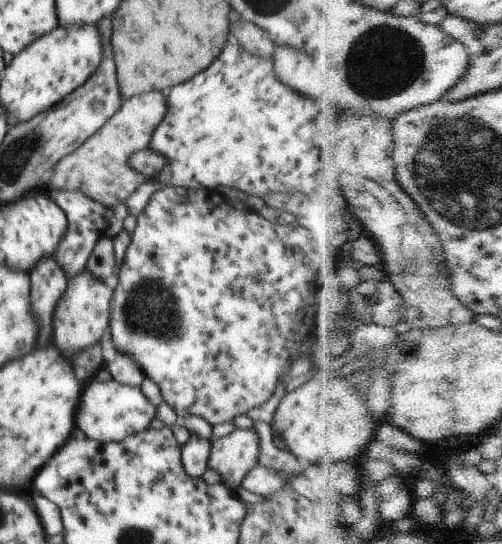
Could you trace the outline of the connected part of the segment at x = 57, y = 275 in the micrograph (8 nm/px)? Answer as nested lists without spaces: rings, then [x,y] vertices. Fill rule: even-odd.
[[[53,257],[42,258],[30,272],[32,280],[32,310],[40,322],[42,342],[52,340],[52,314],[62,298],[68,278]]]

